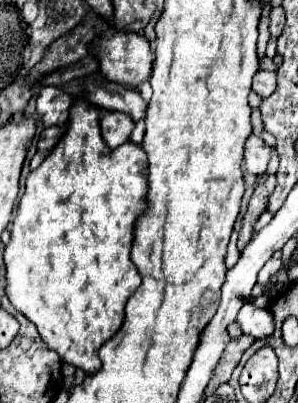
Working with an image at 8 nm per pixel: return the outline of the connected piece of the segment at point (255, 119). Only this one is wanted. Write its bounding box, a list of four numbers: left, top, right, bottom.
[251,108,274,143]

